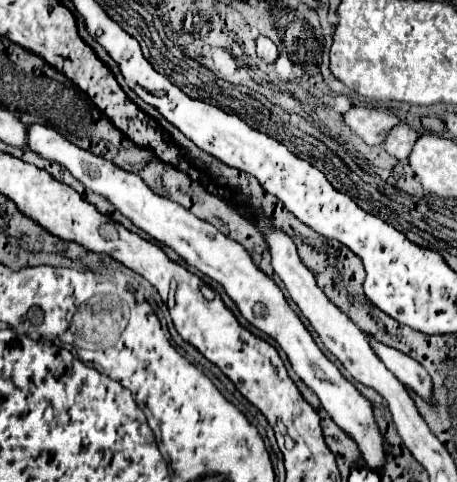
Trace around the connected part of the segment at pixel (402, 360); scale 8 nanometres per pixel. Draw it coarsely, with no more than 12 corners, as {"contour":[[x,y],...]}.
{"contour":[[368,335],[378,359],[422,399],[430,401],[426,369],[406,353]]}

